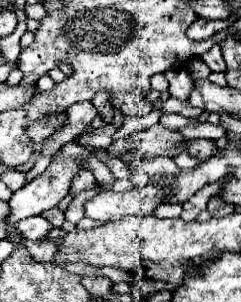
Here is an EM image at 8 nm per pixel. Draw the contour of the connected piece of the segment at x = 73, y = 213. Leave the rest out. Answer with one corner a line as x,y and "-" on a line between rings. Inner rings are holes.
86,189
86,191
82,191
82,193
78,193
74,199
72,199
72,203
68,205
68,211
64,213
66,215
66,221
70,221
70,223
78,223
82,217
84,217
84,203
86,201
90,201
92,197
96,195
96,189

